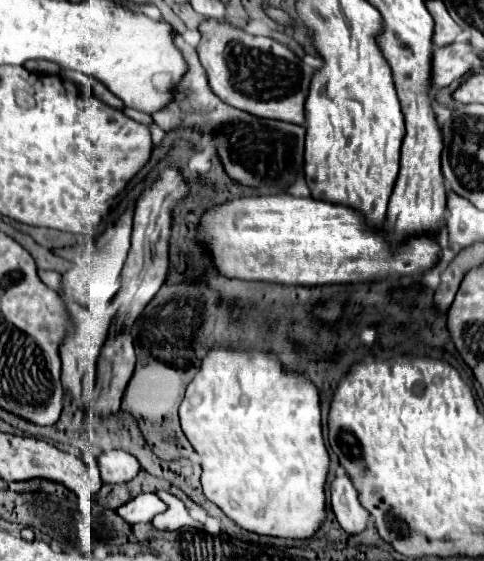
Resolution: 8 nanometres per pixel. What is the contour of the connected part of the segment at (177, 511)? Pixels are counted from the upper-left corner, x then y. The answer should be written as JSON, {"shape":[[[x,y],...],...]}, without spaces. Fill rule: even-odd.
{"shape":[[[157,492],[157,496],[167,504],[167,510],[153,518],[153,526],[157,530],[179,530],[183,526],[197,526],[197,520],[189,516],[189,510],[177,496],[169,492]]]}

